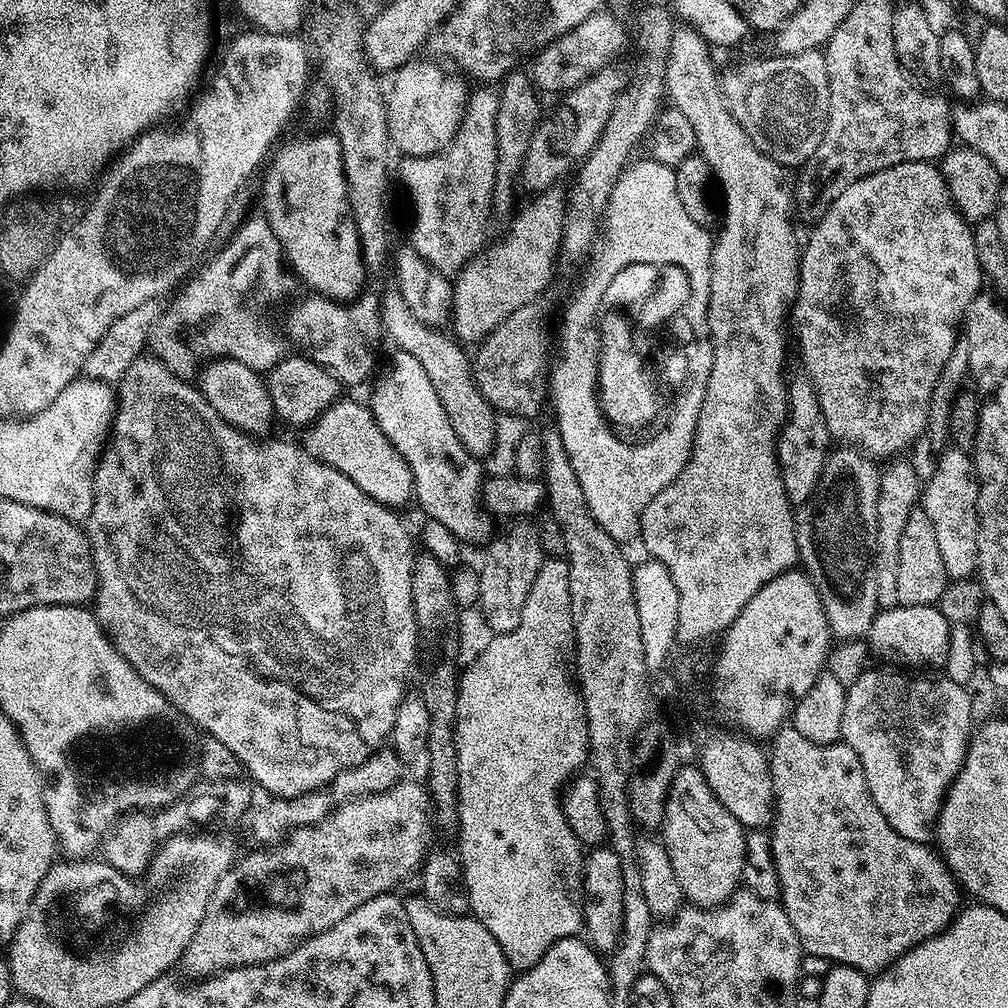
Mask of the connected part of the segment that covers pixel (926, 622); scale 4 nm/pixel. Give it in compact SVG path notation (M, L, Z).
M897 606L877 611L872 631L866 640L874 646L874 652L884 660L893 660L893 665L909 664L909 669L920 670L923 664L936 663L943 665L947 658L950 625L946 617L940 613L939 607L926 606Z

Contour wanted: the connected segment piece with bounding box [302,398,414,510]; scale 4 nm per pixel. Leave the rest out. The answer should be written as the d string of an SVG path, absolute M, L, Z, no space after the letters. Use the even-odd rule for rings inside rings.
M341 398L325 410L314 423L303 429L304 440L302 446L316 460L321 460L326 466L346 474L358 490L366 490L374 502L384 504L393 510L400 510L404 503L413 499L412 474L410 466L403 460L402 454L391 445L389 438L379 429L374 414L367 403L359 404L356 400Z

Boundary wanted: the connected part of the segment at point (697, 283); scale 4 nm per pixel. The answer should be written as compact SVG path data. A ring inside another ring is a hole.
M651 158L633 159L617 178L610 194L606 215L602 220L602 243L604 244L604 264L624 264L624 260L652 260L661 266L680 267L687 274L691 286L697 287L692 305L687 307L687 315L700 312L707 298L703 295L704 282L709 272L704 272L712 261L713 237L708 237L709 229L694 222L678 199L676 169Z

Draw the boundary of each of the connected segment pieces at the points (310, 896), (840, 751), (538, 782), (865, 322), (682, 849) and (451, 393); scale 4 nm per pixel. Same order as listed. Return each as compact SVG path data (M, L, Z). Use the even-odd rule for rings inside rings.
M404 778L389 792L354 796L337 803L322 822L295 828L279 844L260 846L249 856L241 855L216 884L208 912L194 938L190 938L190 946L186 946L182 968L192 975L189 977L203 978L227 968L265 964L290 954L304 940L338 926L362 902L391 893L406 874L419 869L433 847L432 828L427 787Z
M792 726L781 727L775 736L771 737L772 752L768 756L768 768L772 771L772 798L774 801L774 819L770 825L772 837L772 853L780 879L780 894L786 914L794 926L800 939L801 949L812 956L821 956L828 962L837 965L854 967L865 974L879 974L893 964L898 957L906 955L909 950L916 948L932 936L938 936L955 920L957 912L962 907L962 889L955 876L949 871L948 865L935 851L928 849L927 843L919 844L910 838L902 838L898 830L886 822L882 810L874 806L874 798L870 798L866 786L866 774L862 774L862 762L858 762L858 754L850 750L843 742L834 744L812 744L807 741Z
M545 559L540 567L538 578L534 578L534 586L530 586L530 594L526 594L526 606L522 606L522 622L514 626L512 632L501 632L493 635L492 641L486 650L478 654L475 661L464 668L464 677L458 680L456 693L456 761L458 762L458 774L460 775L460 852L458 859L463 868L465 889L468 891L468 907L471 915L480 920L483 926L490 930L490 934L497 939L498 946L504 951L511 967L516 970L532 968L550 950L550 946L559 940L565 940L567 936L576 936L582 928L582 908L572 897L571 888L581 883L582 865L585 853L582 845L576 839L576 835L570 830L570 826L564 817L564 805L562 793L566 785L585 767L588 760L588 721L584 718L584 705L580 698L577 685L570 675L570 668L564 665L564 643L569 643L573 635L572 630L572 607L570 606L570 574L568 573L568 561Z
M911 160L910 162L902 162L898 166L890 166L886 170L878 170L874 174L870 174L866 178L856 180L850 186L846 186L846 190L842 190L842 194L838 194L838 198L834 198L834 206L830 206L830 210L826 210L826 214L820 220L815 221L812 233L808 236L808 241L803 241L802 251L800 253L800 285L796 291L796 298L790 308L790 316L796 320L796 336L800 339L800 356L804 359L804 368L806 371L806 379L812 384L812 389L818 400L818 406L822 410L822 418L826 418L826 426L828 427L828 435L833 441L839 442L844 446L851 446L872 458L881 458L880 456L888 456L886 458L896 458L904 452L919 436L925 435L928 426L928 411L930 410L930 398L934 391L935 384L939 381L942 374L943 366L946 364L947 358L954 347L954 342L958 333L961 331L964 323L964 315L968 312L970 302L981 291L980 280L982 284L982 273L980 263L978 262L978 254L974 250L974 238L972 237L973 225L965 220L963 214L956 209L956 203L952 201L952 195L948 189L948 184L944 180L939 167L935 163L927 160Z
M677 767L666 802L663 832L662 843L666 854L670 854L670 866L674 866L678 886L682 886L682 894L689 905L719 908L741 887L746 830L738 818L734 818L734 814L730 814L730 810L718 802L699 767Z
M389 290L380 300L380 322L387 339L389 336L397 344L395 347L399 351L418 358L419 364L426 370L462 446L472 456L487 458L496 444L498 416L492 405L488 404L483 394L476 389L473 361L469 357L467 360L466 357L460 356L461 345L451 335L443 336L444 332L440 328L418 323L414 314L404 308L400 293L395 290Z

